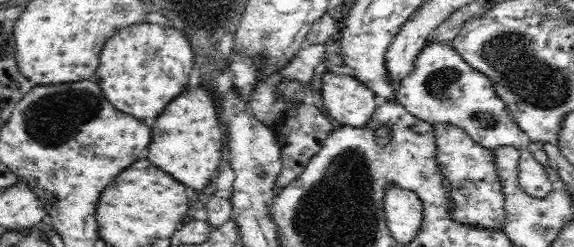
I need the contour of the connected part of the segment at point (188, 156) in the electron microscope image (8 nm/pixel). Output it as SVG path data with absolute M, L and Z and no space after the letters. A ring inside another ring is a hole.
M202 86L186 88L184 94L174 98L154 124L150 162L172 174L176 180L196 190L204 190L218 171L224 139L218 125L214 100Z

